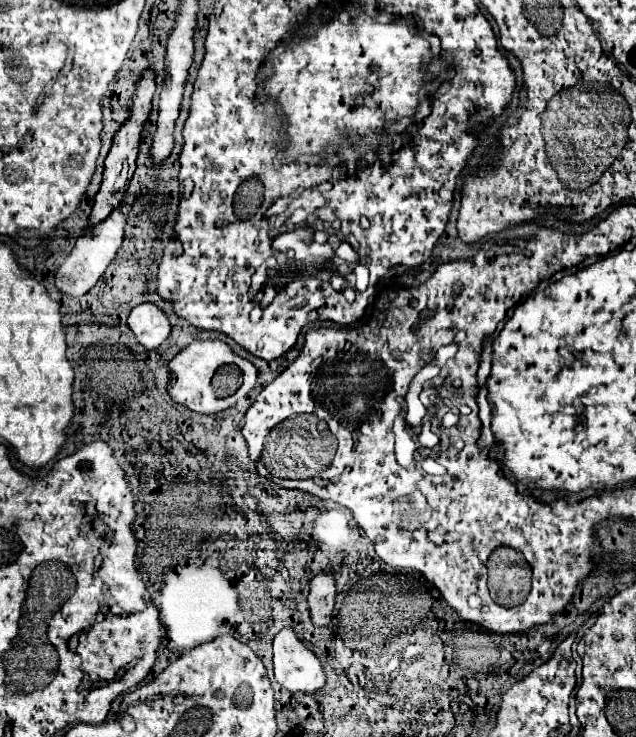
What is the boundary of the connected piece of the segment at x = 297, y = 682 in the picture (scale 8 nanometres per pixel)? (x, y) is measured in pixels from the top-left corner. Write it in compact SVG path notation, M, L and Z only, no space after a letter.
M282 628L274 638L274 676L290 692L318 692L326 686L326 674L318 656L306 648L294 628Z

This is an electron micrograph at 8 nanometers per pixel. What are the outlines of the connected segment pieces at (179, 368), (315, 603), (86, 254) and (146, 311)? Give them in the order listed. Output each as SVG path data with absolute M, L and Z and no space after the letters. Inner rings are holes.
M194 340L184 350L180 350L178 356L170 362L168 394L170 394L170 398L174 402L184 404L184 406L188 406L194 412L216 414L216 412L222 412L222 410L234 406L238 398L248 396L248 392L256 386L256 380L258 380L256 366L250 360L238 356L224 340ZM222 364L236 364L242 370L242 374L244 374L242 386L236 390L234 396L228 396L228 398L216 398L216 392L212 390L212 378L214 378L218 366L222 366Z
M320 572L310 582L310 594L308 594L308 606L310 616L316 626L326 626L332 620L332 610L336 602L336 578L332 572Z
M112 210L112 214L108 214L108 218L104 218L104 222L98 222L96 226L88 228L76 240L74 250L70 252L70 256L64 260L64 264L56 272L56 286L60 288L62 294L82 296L98 282L98 278L104 274L104 270L108 268L108 264L114 260L116 252L122 246L126 224L128 224L126 216L120 210Z
M142 302L132 308L128 316L128 326L146 350L158 348L172 332L166 312L160 310L154 302Z

